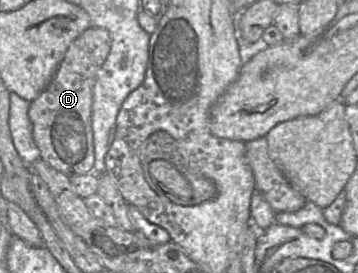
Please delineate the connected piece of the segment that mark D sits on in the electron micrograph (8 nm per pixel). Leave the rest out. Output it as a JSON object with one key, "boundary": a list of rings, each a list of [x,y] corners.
{"boundary":[[[90,26],[69,45],[47,88],[30,102],[28,116],[40,157],[67,175],[93,172],[95,155],[91,128],[93,87],[100,68],[109,54],[111,36],[101,27]]]}

